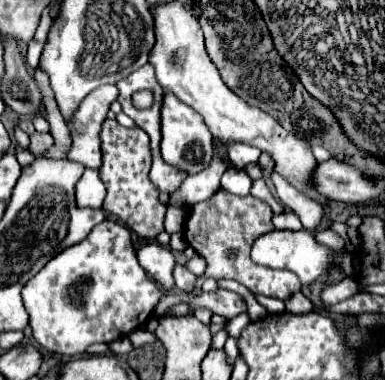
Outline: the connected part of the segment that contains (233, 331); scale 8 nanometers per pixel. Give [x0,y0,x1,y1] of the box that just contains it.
[227,312,250,338]

